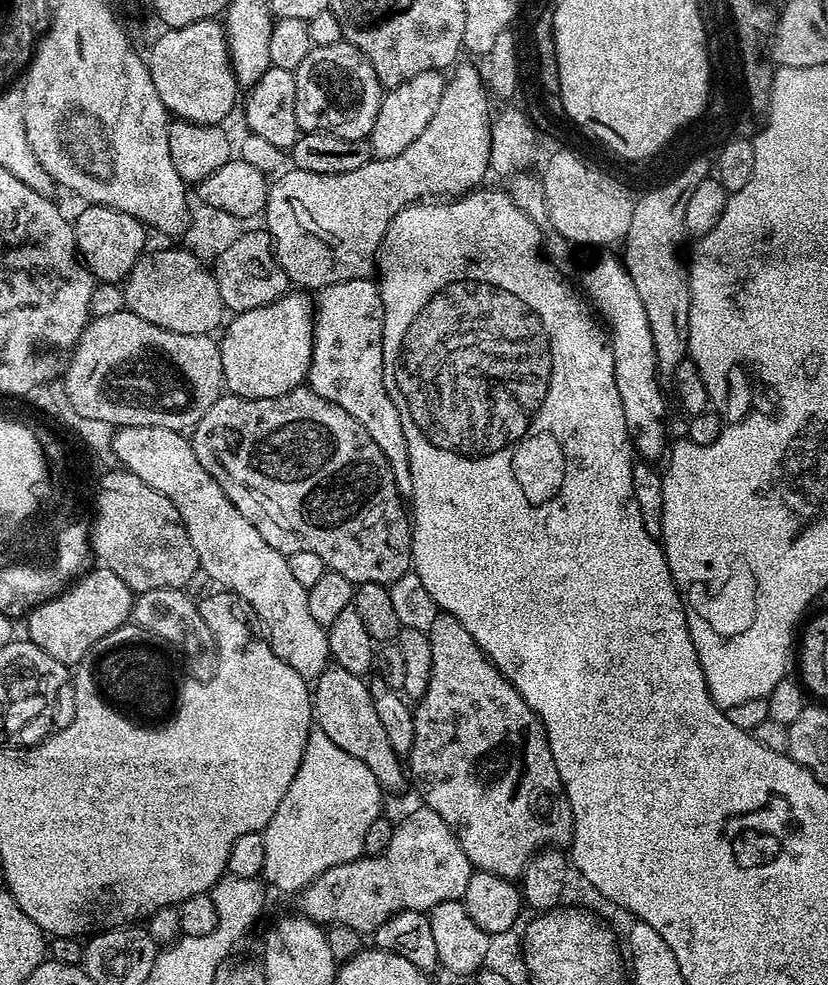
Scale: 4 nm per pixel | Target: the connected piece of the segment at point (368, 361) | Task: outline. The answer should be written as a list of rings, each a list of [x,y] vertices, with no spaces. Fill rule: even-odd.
[[[375,279],[347,280],[319,289],[314,300],[312,365],[308,368],[306,384],[326,398],[326,402],[342,406],[350,418],[358,418],[358,422],[366,426],[366,434],[370,434],[370,438],[378,442],[378,450],[386,454],[401,497],[408,498],[412,494],[410,454],[406,434],[402,434],[402,418],[384,385],[383,333],[384,307]]]

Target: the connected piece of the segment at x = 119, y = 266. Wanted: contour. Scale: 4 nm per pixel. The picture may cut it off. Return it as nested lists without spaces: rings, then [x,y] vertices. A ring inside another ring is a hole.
[[[88,204],[77,216],[74,216],[74,227],[76,249],[80,252],[80,258],[88,267],[88,271],[97,281],[110,284],[124,281],[141,256],[145,255],[145,225],[117,208]]]

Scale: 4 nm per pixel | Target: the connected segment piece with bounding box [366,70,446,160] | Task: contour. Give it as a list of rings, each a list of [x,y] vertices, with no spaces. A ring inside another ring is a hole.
[[[426,70],[422,74],[414,74],[406,82],[396,88],[387,89],[383,93],[378,118],[374,122],[372,132],[367,141],[372,146],[373,157],[377,160],[394,158],[430,126],[430,118],[434,118],[434,110],[438,110],[438,102],[442,102],[446,76],[440,70]]]

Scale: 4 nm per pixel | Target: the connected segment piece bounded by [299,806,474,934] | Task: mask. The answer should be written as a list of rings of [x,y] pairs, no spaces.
[[[419,806],[401,824],[397,823],[392,829],[390,846],[380,856],[363,855],[358,860],[342,862],[330,870],[326,870],[314,882],[310,882],[299,897],[303,915],[317,922],[331,922],[341,924],[350,930],[358,930],[361,934],[372,934],[382,922],[389,920],[394,914],[414,910],[428,912],[438,902],[447,900],[463,900],[466,885],[474,871],[470,858],[466,858],[466,850],[458,842],[458,838],[426,806]]]

